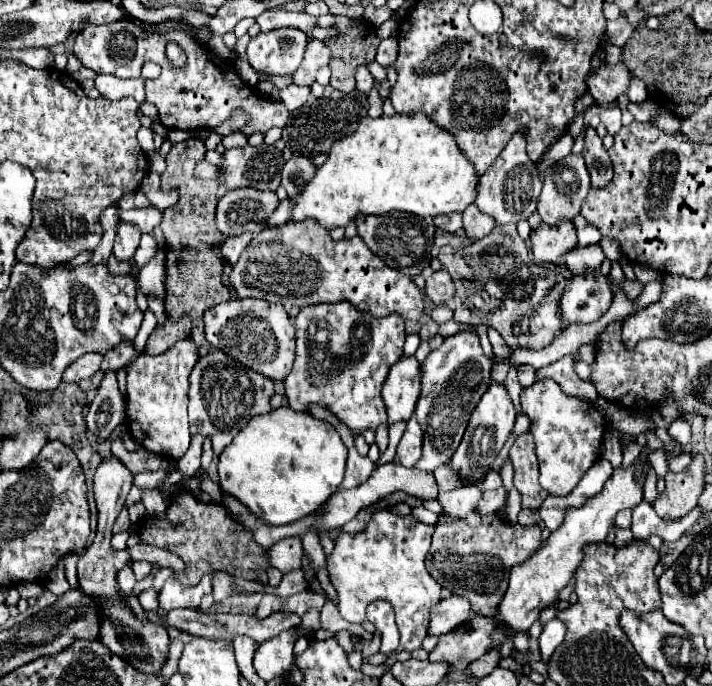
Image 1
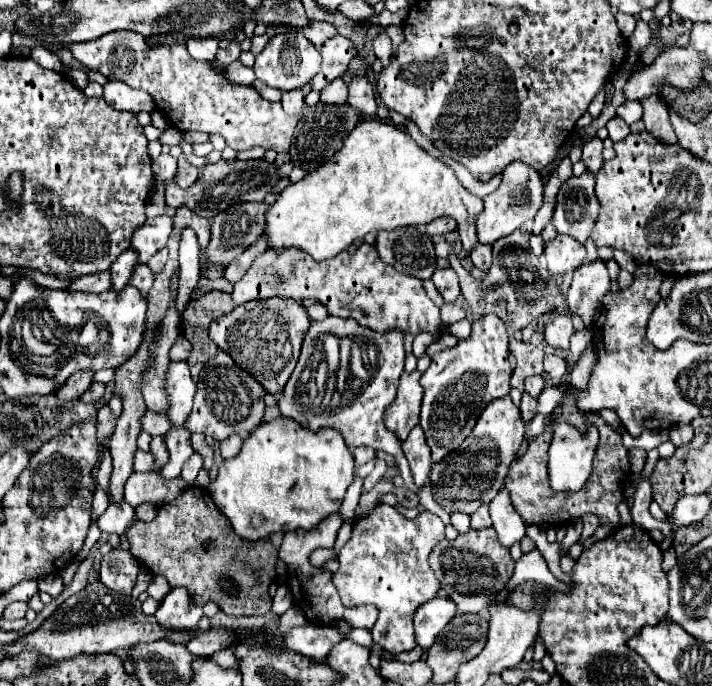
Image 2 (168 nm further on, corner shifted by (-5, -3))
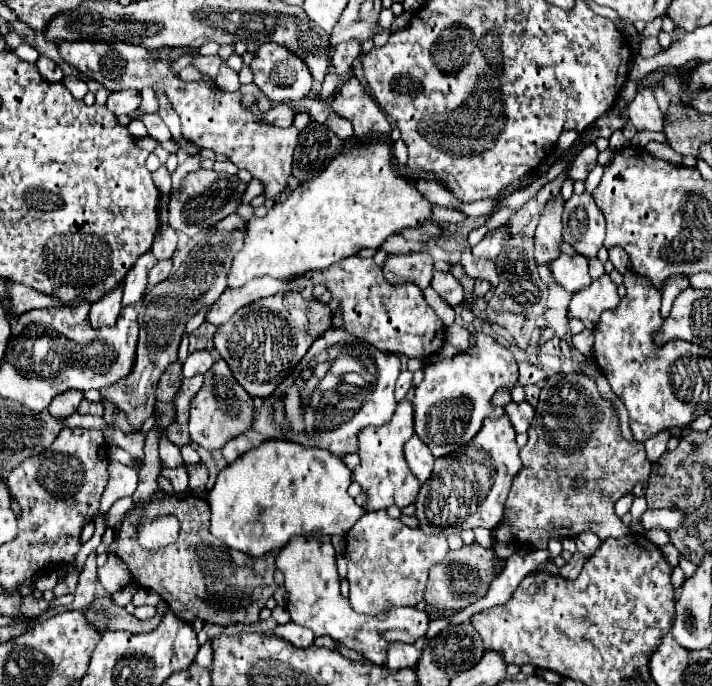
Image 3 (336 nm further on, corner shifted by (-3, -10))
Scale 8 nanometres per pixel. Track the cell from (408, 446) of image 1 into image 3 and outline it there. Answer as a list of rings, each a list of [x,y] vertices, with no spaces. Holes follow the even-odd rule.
[[[413,435],[405,443],[405,459],[407,459],[413,475],[419,479],[419,483],[425,483],[433,471],[435,457],[431,455],[429,447],[417,435]]]

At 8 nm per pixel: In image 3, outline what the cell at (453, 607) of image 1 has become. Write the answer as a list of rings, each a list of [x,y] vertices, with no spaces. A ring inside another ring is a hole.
[[[327,535],[317,537],[317,539],[293,539],[293,543],[289,543],[289,547],[283,547],[279,557],[277,557],[277,569],[285,575],[285,589],[289,591],[289,599],[287,599],[287,611],[291,613],[291,621],[297,625],[303,625],[307,629],[311,629],[315,633],[315,637],[319,635],[329,635],[335,641],[339,641],[341,645],[361,653],[365,657],[365,661],[373,663],[373,665],[385,665],[387,663],[387,647],[395,641],[403,641],[403,643],[415,643],[419,637],[423,637],[427,633],[429,627],[429,617],[425,611],[419,611],[415,607],[389,607],[387,611],[379,613],[379,615],[363,615],[363,613],[355,613],[349,605],[349,599],[345,599],[339,591],[339,575],[337,575],[337,563],[335,563],[335,549],[331,545],[331,539]]]

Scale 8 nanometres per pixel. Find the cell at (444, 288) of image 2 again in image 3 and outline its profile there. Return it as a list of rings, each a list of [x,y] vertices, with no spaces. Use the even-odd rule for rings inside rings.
[[[435,271],[435,273],[433,273],[431,287],[433,287],[451,307],[461,305],[463,299],[465,299],[465,293],[463,293],[463,287],[461,287],[459,279],[455,279],[451,273]]]

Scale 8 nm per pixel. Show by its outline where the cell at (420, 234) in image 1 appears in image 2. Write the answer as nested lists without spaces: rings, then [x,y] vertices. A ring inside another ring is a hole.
[[[417,226],[379,232],[375,248],[383,262],[419,280],[429,280],[437,268],[433,242]]]

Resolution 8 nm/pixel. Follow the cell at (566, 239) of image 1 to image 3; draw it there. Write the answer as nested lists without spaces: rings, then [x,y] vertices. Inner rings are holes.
[[[561,255],[549,267],[551,267],[555,281],[567,293],[577,293],[577,291],[589,287],[589,283],[591,283],[591,277],[587,273],[587,257],[583,257],[583,255],[575,255],[575,257]]]

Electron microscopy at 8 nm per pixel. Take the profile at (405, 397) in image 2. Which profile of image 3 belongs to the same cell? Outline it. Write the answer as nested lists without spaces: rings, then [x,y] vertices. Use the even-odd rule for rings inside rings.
[[[405,399],[397,405],[397,411],[387,425],[367,427],[357,435],[359,437],[357,455],[359,455],[361,463],[355,467],[351,479],[357,481],[367,495],[365,505],[363,505],[365,511],[379,511],[379,509],[387,509],[391,505],[407,507],[415,501],[421,485],[417,483],[417,477],[409,471],[409,465],[405,463],[405,455],[403,455],[403,445],[413,433],[415,433],[413,431],[413,407]]]

